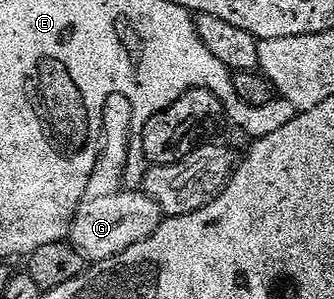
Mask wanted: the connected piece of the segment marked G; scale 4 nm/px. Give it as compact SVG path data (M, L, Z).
M142 191L127 192L131 193L103 193L100 197L91 195L79 205L79 210L75 213L75 221L71 224L69 241L82 257L87 258L88 262L98 263L121 255L129 247L152 237L157 231L157 227L165 220L159 204L153 199L149 199L146 193Z

